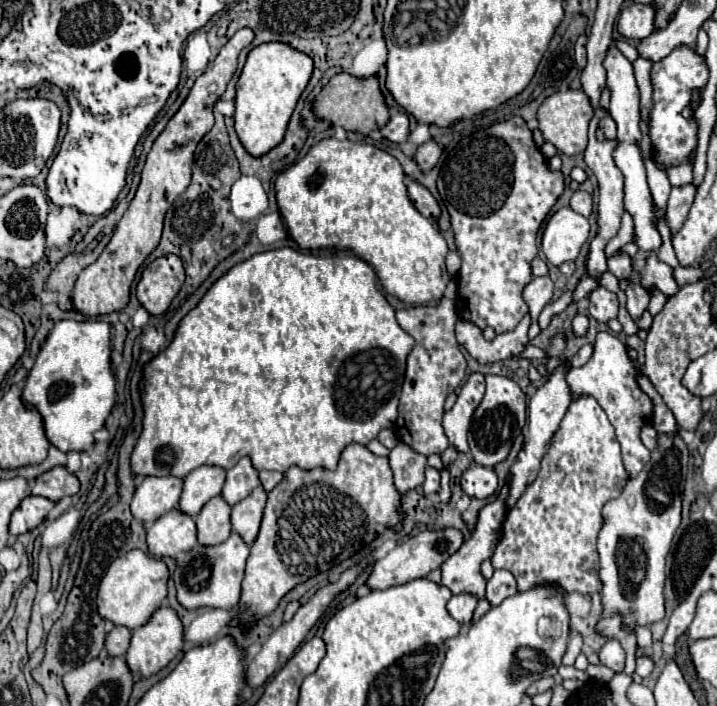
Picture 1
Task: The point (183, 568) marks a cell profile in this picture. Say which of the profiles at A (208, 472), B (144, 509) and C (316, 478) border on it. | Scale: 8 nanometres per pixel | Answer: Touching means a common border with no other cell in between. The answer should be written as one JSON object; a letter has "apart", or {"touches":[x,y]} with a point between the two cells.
{"A":"apart","B":"apart","C":{"touches":[244,573]}}

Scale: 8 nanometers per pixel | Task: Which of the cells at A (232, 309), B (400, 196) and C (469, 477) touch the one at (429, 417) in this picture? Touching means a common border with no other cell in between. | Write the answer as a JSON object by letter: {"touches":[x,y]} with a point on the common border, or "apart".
{"A":{"touches":[406,363]},"B":{"touches":[426,303]},"C":"apart"}

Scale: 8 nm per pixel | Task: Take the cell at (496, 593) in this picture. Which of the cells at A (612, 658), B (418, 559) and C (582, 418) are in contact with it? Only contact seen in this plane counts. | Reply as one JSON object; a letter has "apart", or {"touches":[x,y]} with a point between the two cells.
{"A":"apart","B":"apart","C":{"touches":[512,574]}}

